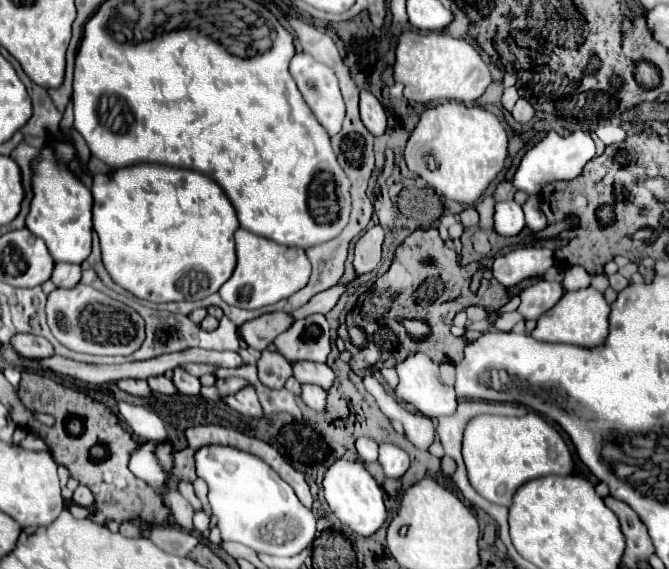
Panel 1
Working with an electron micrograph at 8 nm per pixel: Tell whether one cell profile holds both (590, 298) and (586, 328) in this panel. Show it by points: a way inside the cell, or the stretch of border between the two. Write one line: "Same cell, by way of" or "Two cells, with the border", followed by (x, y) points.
Same cell, by way of (588, 313)

